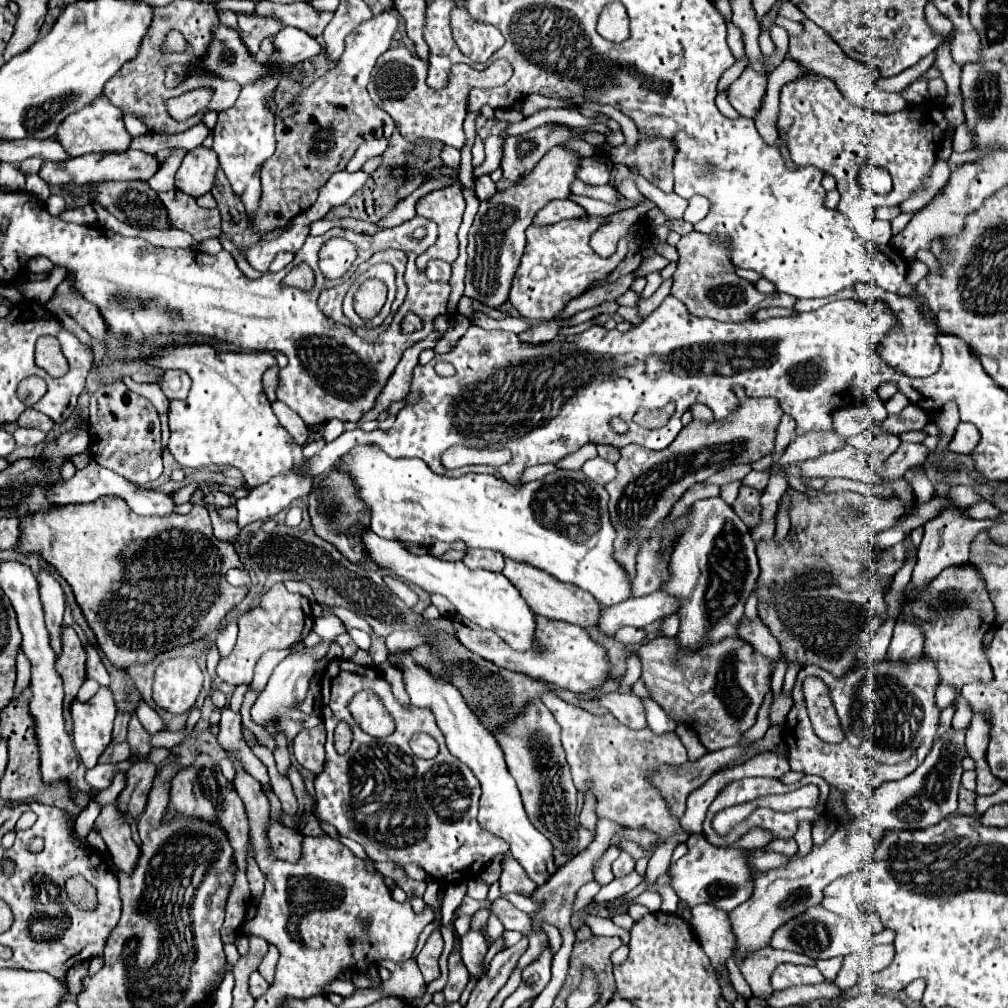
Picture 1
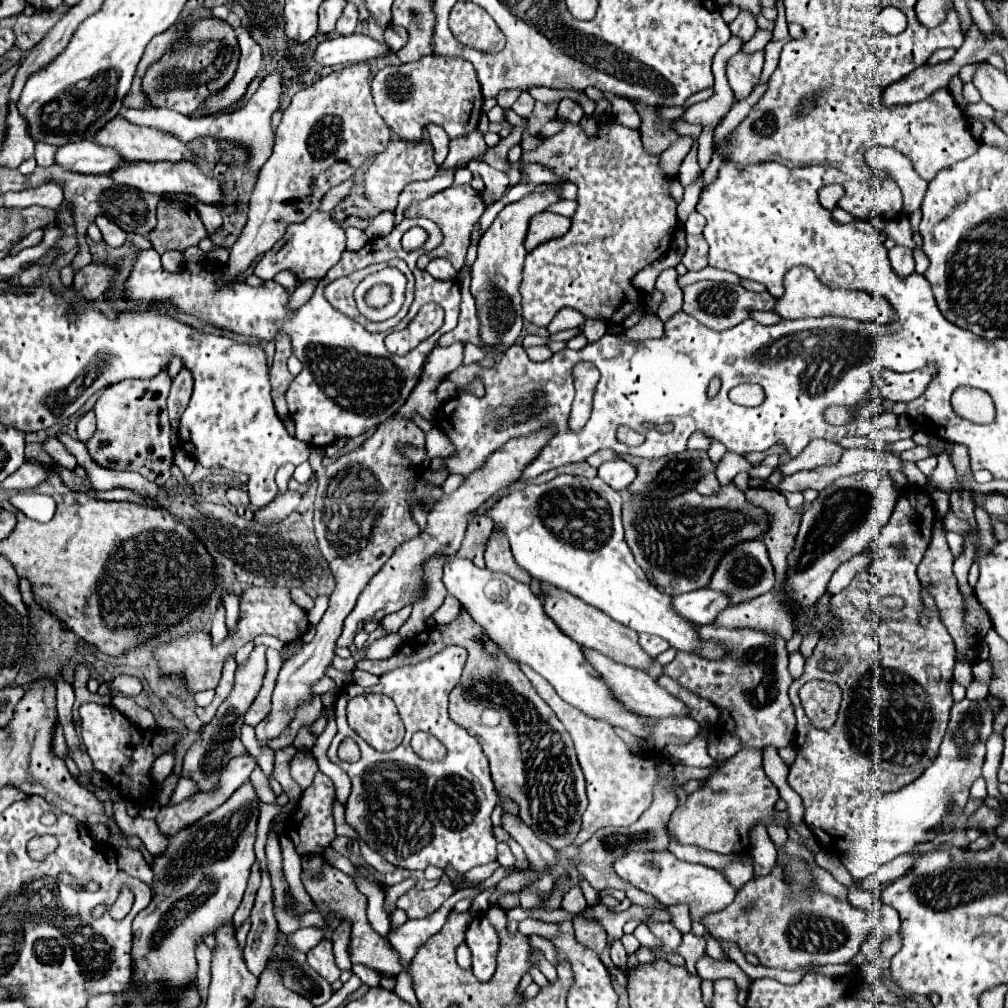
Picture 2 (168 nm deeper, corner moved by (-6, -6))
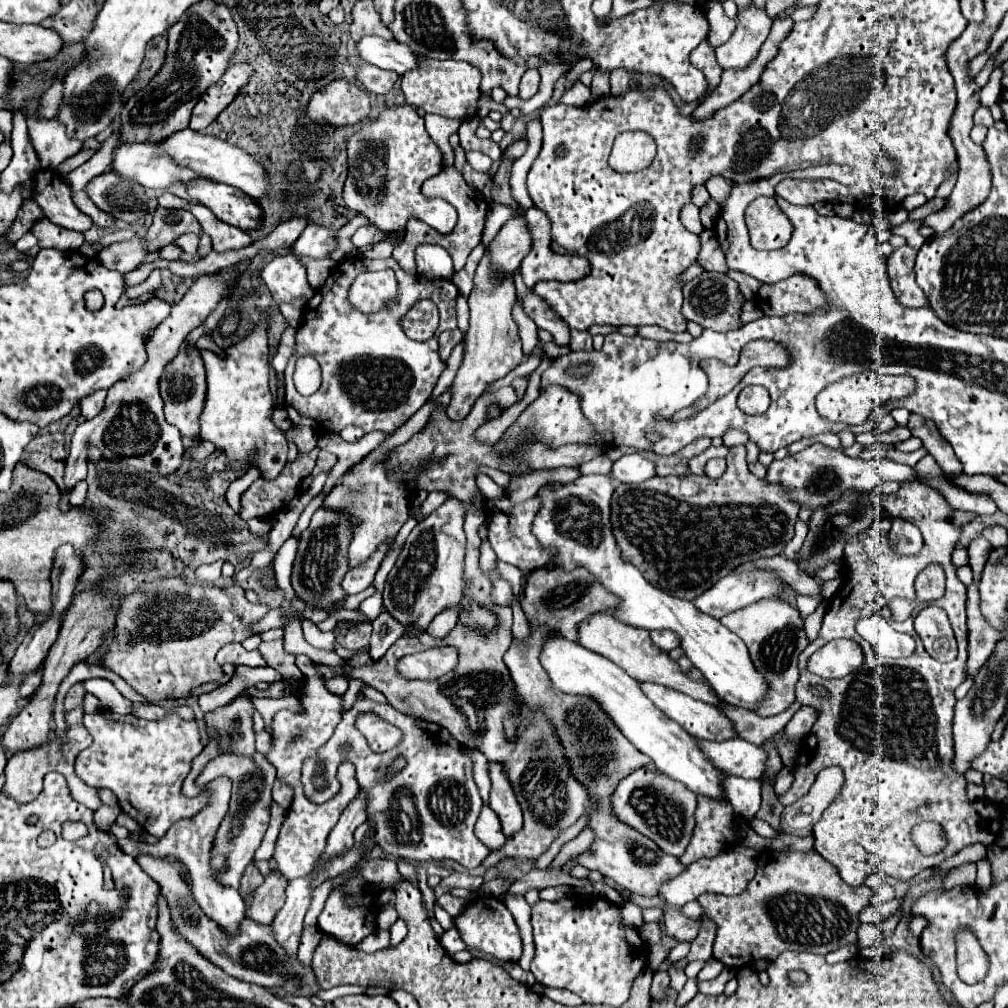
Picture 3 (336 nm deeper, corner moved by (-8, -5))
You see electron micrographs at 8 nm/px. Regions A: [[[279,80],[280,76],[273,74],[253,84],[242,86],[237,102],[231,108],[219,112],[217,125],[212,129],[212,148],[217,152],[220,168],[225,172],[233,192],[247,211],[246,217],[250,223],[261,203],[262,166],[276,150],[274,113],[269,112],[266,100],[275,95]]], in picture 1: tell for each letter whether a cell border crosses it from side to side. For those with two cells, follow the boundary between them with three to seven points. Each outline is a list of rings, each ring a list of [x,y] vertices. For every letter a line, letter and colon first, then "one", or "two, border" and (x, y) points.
A: one

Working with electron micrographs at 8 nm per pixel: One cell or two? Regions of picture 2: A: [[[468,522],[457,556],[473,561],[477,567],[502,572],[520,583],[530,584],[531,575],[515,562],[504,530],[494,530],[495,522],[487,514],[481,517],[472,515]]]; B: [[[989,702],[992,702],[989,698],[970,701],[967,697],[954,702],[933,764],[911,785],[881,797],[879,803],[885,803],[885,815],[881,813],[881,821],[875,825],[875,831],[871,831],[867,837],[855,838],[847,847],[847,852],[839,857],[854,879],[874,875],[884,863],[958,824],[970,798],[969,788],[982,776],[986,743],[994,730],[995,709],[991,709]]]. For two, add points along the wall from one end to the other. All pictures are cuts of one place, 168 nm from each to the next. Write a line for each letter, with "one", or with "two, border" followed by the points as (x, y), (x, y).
A: two, border (493, 529), (485, 543), (483, 559), (486, 567)
B: one

